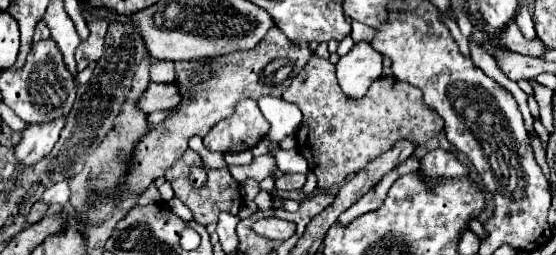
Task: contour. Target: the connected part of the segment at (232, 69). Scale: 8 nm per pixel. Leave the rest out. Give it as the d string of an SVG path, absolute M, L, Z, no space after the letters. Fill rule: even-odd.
M272 28L264 42L256 46L256 50L226 54L222 58L204 58L190 62L176 62L176 84L182 92L182 102L176 106L176 114L166 118L160 126L152 128L148 136L144 136L134 154L132 172L124 186L124 196L132 192L146 190L156 178L164 176L164 172L186 152L188 140L192 136L206 136L210 128L224 118L230 118L236 102L244 98L258 100L262 96L282 96L284 84L288 84L308 62L312 50L308 44L292 44L284 38L278 28ZM190 96L190 100L188 100Z

